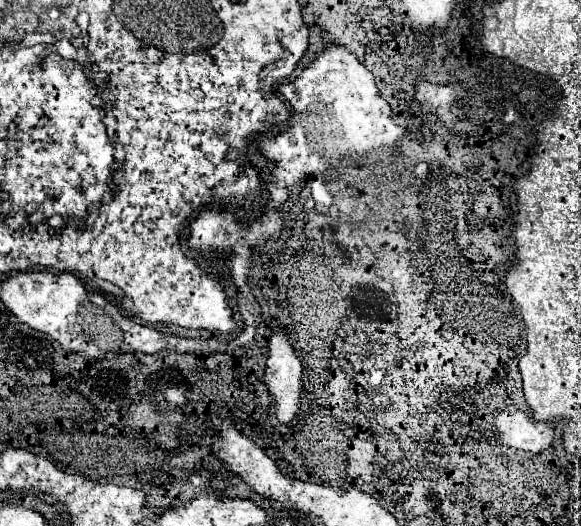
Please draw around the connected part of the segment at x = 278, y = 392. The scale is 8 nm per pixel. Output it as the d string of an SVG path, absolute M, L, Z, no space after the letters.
M275 329L269 337L269 351L267 351L267 363L265 363L265 373L263 373L263 385L271 393L275 401L275 417L279 419L281 425L291 425L295 427L297 415L301 415L303 409L303 357L295 353L287 333L283 329Z

